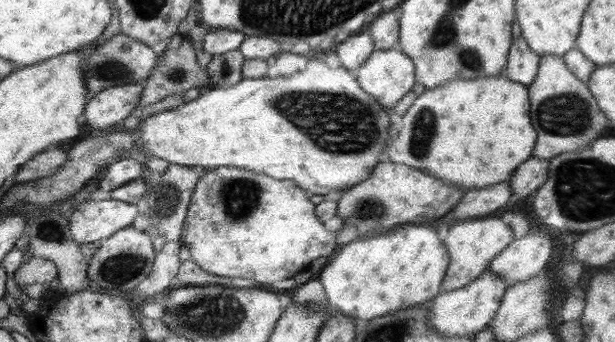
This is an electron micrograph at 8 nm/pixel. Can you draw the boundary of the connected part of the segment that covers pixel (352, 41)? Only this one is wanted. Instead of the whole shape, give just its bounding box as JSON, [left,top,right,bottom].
[335,31,375,72]

